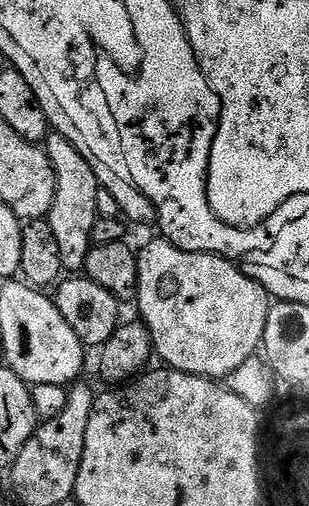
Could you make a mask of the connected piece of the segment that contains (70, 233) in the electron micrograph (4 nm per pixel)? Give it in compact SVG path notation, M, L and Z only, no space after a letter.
M48 133L45 149L55 173L53 208L47 213L45 220L53 228L64 271L79 272L92 248L93 224L100 217L97 212L97 192L101 187L97 176L93 176L93 168L89 168L88 162L81 157L81 152L77 152L77 148L73 148L73 144L65 140L65 136Z

